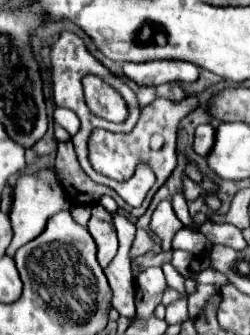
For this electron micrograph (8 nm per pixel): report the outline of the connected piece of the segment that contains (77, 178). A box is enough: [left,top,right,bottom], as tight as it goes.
[56,140,112,204]

